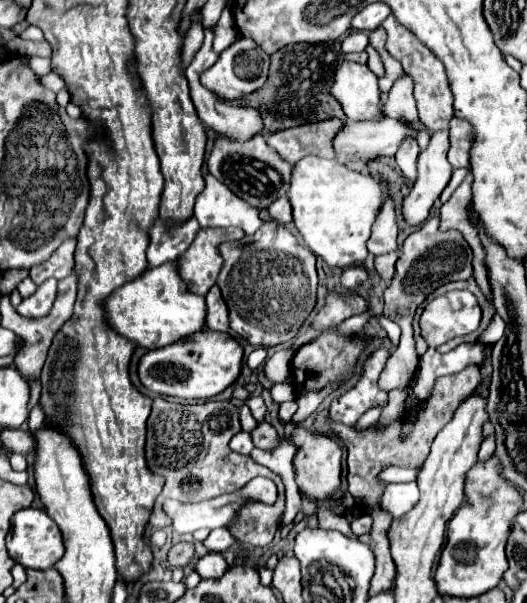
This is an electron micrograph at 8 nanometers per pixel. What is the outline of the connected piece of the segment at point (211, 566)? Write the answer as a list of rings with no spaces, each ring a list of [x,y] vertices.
[[[215,552],[203,556],[195,564],[195,570],[201,574],[201,578],[219,578],[219,576],[223,576],[227,572],[227,568],[229,566],[227,566],[225,558],[221,554],[215,554]]]

